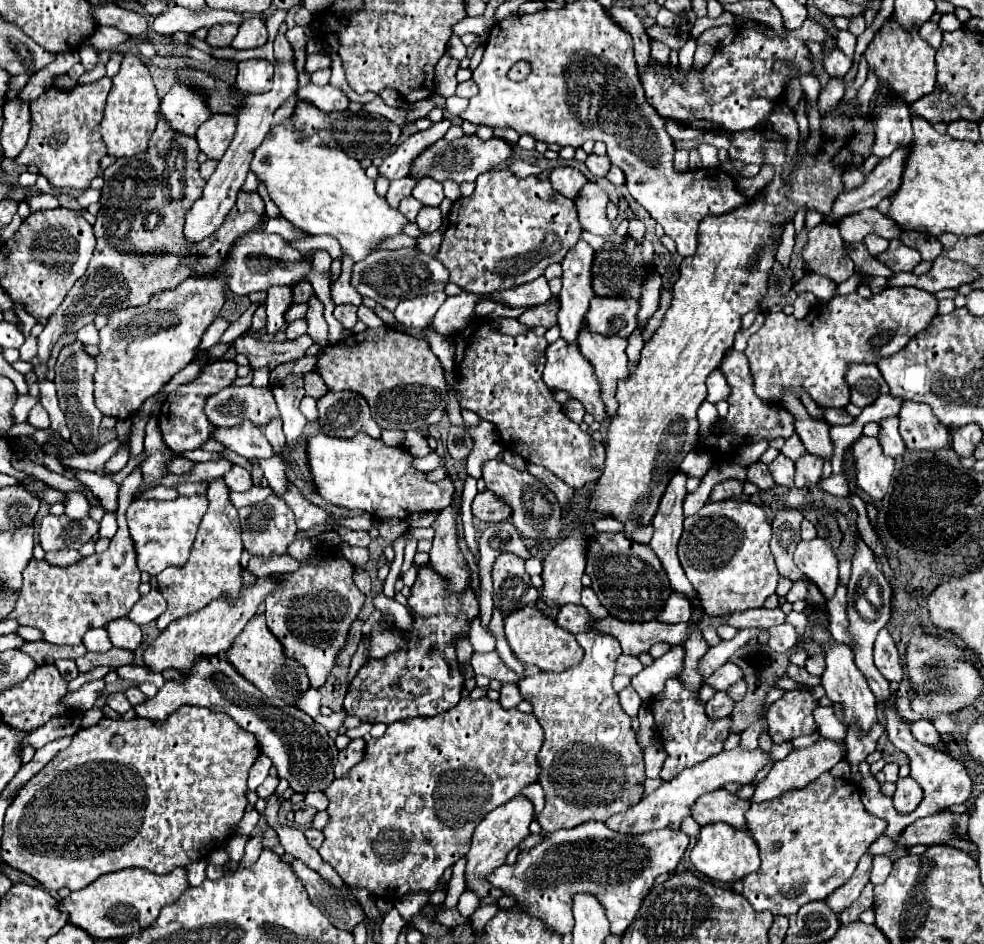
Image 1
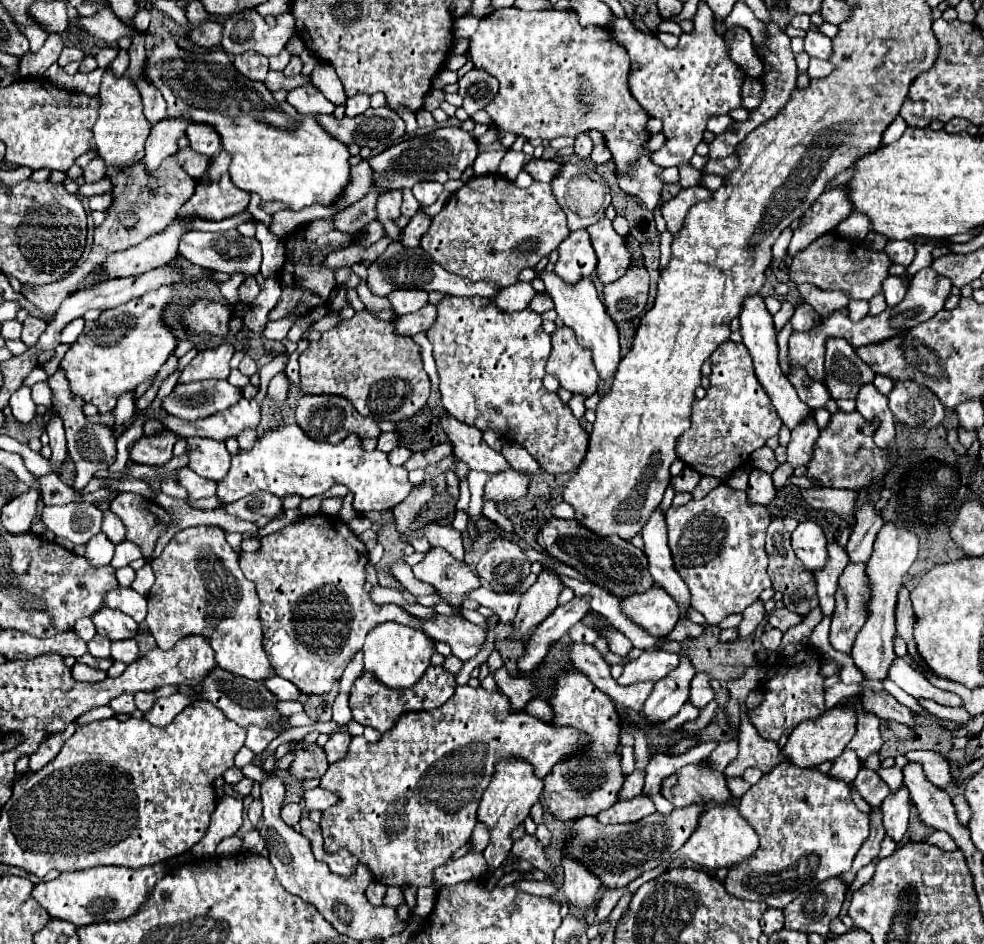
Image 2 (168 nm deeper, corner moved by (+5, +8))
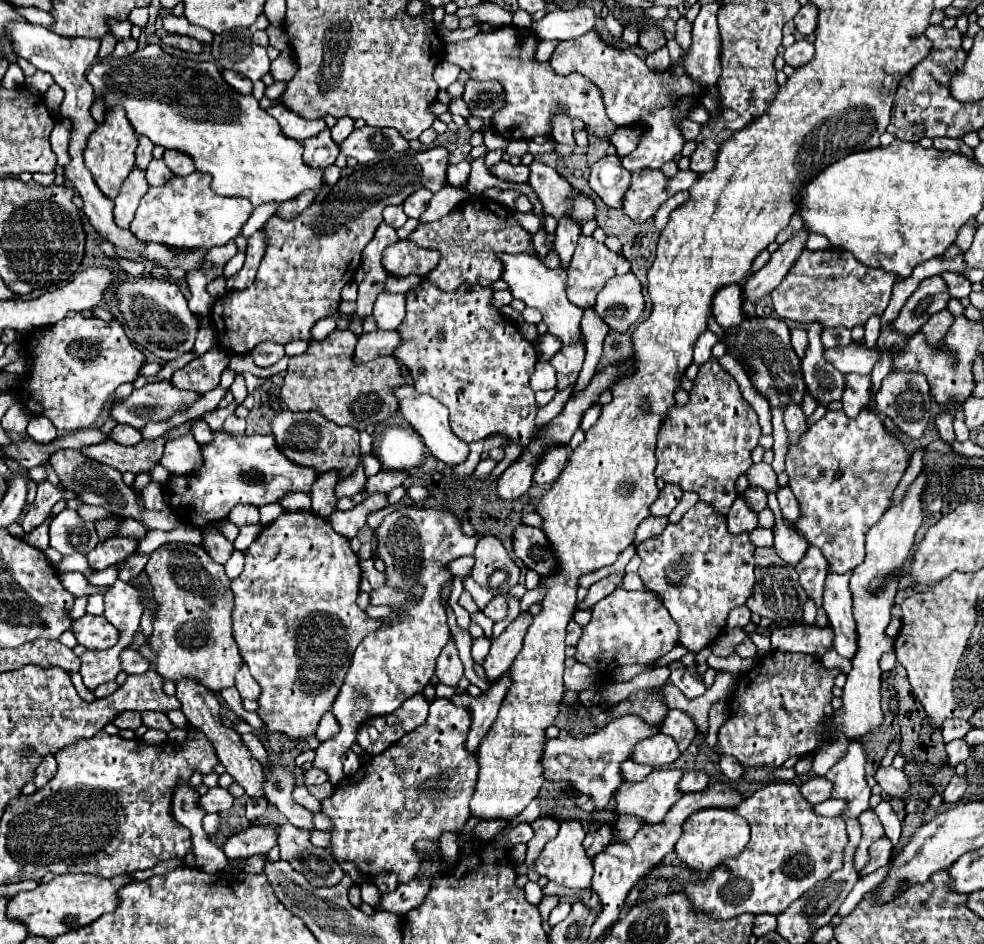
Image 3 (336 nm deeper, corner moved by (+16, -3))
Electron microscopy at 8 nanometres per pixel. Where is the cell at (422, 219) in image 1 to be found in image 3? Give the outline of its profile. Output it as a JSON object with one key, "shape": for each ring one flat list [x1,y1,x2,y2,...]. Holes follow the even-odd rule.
{"shape":[[400,239,384,251,384,269,392,275,416,273,424,277,438,263,438,253,430,249,420,249,410,239]]}

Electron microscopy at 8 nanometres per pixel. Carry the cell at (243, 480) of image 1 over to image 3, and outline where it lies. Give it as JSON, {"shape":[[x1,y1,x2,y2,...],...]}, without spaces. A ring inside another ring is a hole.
{"shape":[[192,435,170,439,166,443,166,449,162,455,162,465,172,475,178,475,178,477,196,473,196,469,200,469,200,465,204,465,200,443,196,443,196,439]]}

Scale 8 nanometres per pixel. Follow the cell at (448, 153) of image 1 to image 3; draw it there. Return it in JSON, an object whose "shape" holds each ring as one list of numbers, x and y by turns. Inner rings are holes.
{"shape":[[440,145,416,155,378,161,348,177,342,175,322,203,308,207,298,217,290,221,270,217,264,225,270,241,254,285,244,291,228,291,214,303,212,321,220,345,238,355,252,351,262,341,280,345,292,339,310,341,310,327,318,319,338,313,340,291,360,267,362,249,372,239,376,225,380,225,382,209,386,205,402,205,418,189,440,191,446,185,448,155,450,151]]}

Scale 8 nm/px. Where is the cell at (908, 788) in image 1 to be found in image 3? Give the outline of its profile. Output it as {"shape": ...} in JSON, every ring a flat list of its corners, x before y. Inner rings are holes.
{"shape":[[884,835,884,837,880,837,874,845,872,845,872,849,870,849,870,863,860,871,860,875,866,875,866,873,872,873,872,871,876,871,878,867,882,867,882,865,886,865,890,859,892,859,892,841]]}

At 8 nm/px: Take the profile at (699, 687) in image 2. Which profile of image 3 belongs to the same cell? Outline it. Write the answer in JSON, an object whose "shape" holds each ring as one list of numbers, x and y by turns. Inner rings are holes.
{"shape":[[670,709,660,731,670,735,670,737,676,737,680,751,684,751,696,735,696,725,694,725,694,719,688,713,684,713,680,709]]}

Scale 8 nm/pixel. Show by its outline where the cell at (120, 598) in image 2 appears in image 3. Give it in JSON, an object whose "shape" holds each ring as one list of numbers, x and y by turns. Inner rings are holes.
{"shape":[[90,595,86,611,90,615,104,615,104,595]]}

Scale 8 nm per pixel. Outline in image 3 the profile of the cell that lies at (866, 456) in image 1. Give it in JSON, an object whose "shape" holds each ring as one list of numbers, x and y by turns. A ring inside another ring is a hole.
{"shape":[[852,571,828,573,824,583,824,611,834,631,834,649,850,659,856,653,856,623,852,617,852,595,848,589]]}

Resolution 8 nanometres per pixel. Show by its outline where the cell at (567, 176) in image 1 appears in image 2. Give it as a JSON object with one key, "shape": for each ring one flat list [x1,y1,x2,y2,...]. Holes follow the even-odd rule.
{"shape":[[533,158,529,164,525,164,523,170,527,170,535,180,539,182,551,182,559,170,559,162,557,160,543,160,543,158]]}

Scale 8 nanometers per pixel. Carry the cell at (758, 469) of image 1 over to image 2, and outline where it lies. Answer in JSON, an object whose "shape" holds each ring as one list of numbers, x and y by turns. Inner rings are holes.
{"shape":[[753,468,749,474,749,488,747,488,747,500,751,504,769,506,775,498,775,488,771,482,771,476,763,470]]}

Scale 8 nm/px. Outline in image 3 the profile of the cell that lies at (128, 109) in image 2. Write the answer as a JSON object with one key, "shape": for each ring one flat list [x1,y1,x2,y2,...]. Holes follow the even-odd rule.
{"shape":[[120,107,108,109,108,113,104,113,104,123,98,123,96,129,88,135,86,149,84,149,84,163,90,169,98,189,108,199,114,199,120,193,120,187,122,187,124,179,132,171,136,147,138,147,136,133,134,133,124,109,120,109]]}

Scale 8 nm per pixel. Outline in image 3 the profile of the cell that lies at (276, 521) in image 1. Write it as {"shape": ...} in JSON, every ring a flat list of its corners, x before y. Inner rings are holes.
{"shape":[[236,505,236,507,230,511,228,519,230,519,234,525,238,525,238,527,256,525,256,523,260,523,258,507,254,507,254,505]]}

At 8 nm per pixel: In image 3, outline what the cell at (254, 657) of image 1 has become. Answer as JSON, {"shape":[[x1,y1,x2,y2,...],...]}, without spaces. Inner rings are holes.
{"shape":[[168,543,158,547,146,569,154,601,158,605,150,649,156,655,156,671,168,679,196,677,212,691,222,691,236,685,236,673,244,663,234,641,232,611,234,595,228,587,224,565,216,563,200,545]]}

